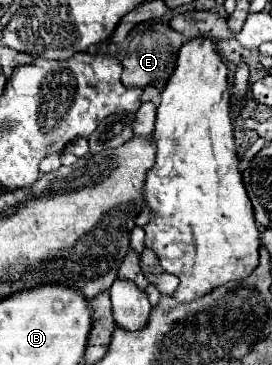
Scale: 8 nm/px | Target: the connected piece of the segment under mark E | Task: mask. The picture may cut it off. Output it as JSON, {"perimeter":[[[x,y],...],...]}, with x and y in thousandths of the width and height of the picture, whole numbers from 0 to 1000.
{"perimeter":[[[592,68],[592,79],[548,79],[533,90],[504,90],[467,134],[467,151],[452,156],[452,205],[445,222],[467,238],[533,238],[570,233],[585,244],[607,238],[621,205],[643,189],[658,129],[680,118],[680,101],[651,85],[636,85],[621,68]]]}

